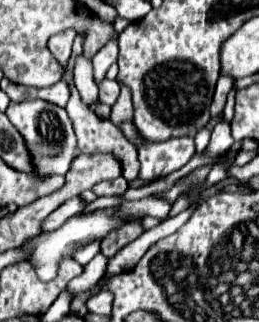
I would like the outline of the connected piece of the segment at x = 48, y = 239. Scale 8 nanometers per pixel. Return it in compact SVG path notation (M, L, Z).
M148 195L144 199L138 199L138 201L128 201L124 199L120 205L114 205L114 207L104 207L104 209L94 209L94 211L84 211L84 213L78 213L74 217L70 217L62 227L58 227L56 231L44 231L32 239L28 239L20 249L28 255L28 263L34 265L38 277L42 281L50 281L58 275L58 267L64 259L72 259L74 253L82 247L86 247L88 243L92 241L102 241L108 233L112 231L118 231L120 227L124 227L126 223L130 223L128 217L132 215L142 215L142 217L158 217L158 219L168 219L170 215L170 209L172 209L172 203L166 201L164 197L156 197L156 195Z

